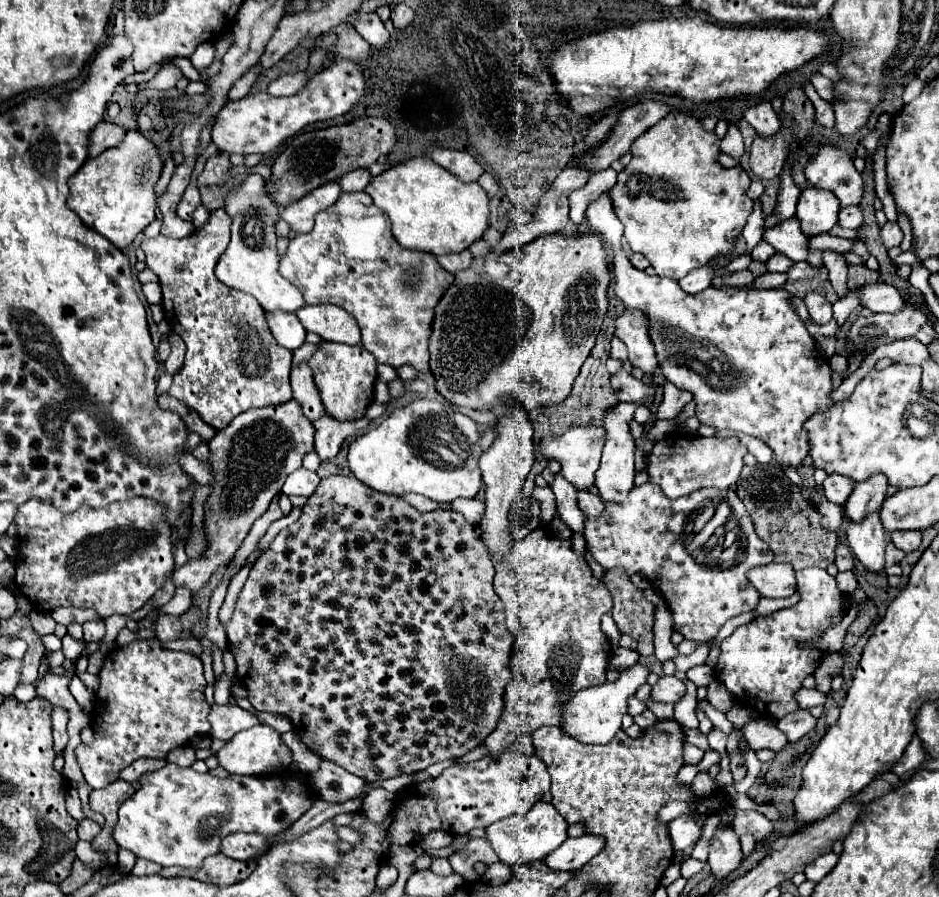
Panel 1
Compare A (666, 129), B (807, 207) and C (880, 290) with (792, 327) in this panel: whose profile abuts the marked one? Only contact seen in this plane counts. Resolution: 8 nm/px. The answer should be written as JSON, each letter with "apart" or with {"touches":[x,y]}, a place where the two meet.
{"A":{"touches":[615,214]},"B":"apart","C":"apart"}

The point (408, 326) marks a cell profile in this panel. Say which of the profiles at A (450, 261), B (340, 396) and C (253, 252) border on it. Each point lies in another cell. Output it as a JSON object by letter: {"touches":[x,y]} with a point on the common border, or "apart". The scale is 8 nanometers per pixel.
{"A":{"touches":[442,266]},"B":{"touches":[371,353]},"C":{"touches":[290,282]}}

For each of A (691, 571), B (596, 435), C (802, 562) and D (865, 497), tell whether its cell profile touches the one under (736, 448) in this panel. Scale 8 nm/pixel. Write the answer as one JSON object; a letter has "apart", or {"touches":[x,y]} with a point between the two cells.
{"A":{"touches":[665,494]},"B":"apart","C":{"touches":[738,477]},"D":"apart"}

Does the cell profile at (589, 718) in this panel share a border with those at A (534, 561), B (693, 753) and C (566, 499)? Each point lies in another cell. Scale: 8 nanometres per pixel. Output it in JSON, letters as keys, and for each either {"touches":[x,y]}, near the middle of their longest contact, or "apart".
{"A":{"touches":[573,697]},"B":"apart","C":"apart"}

